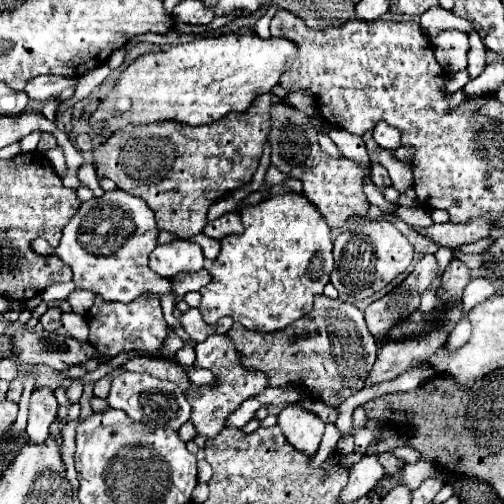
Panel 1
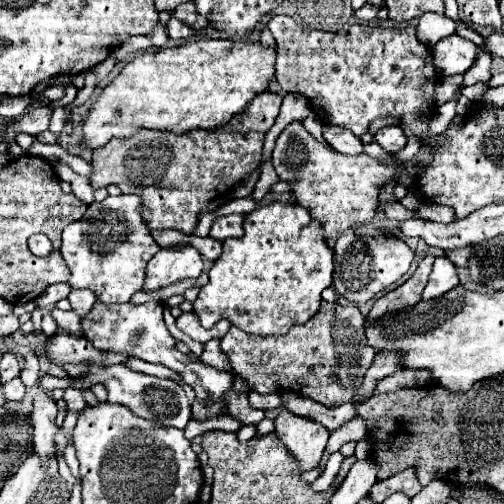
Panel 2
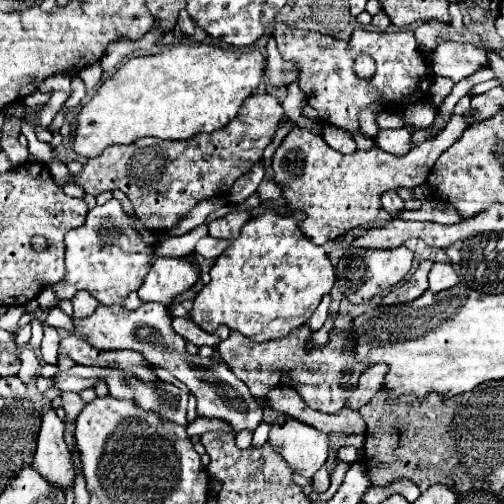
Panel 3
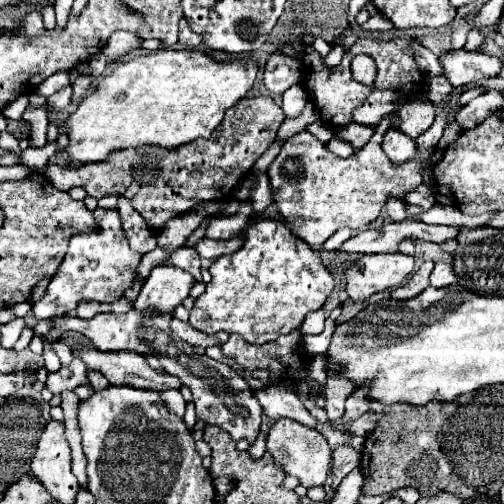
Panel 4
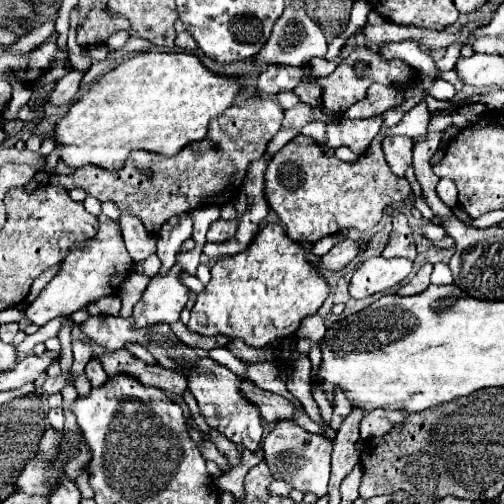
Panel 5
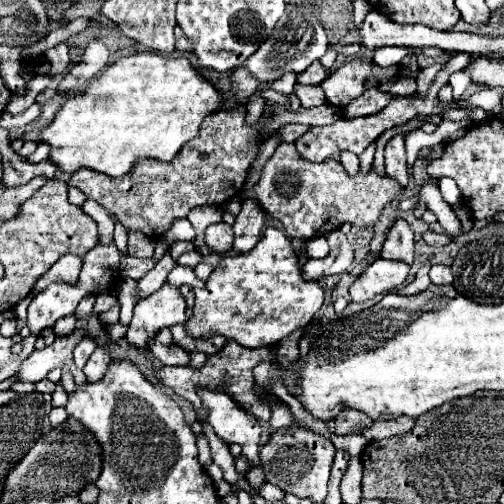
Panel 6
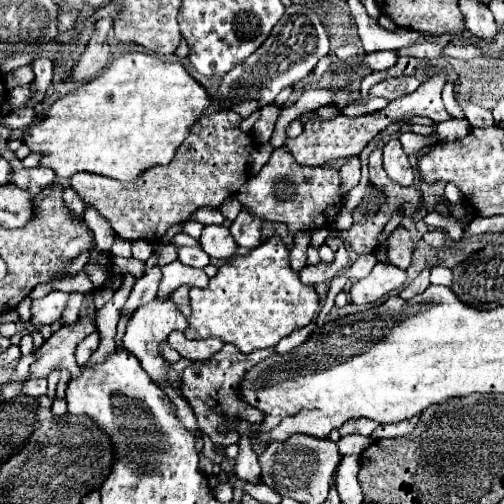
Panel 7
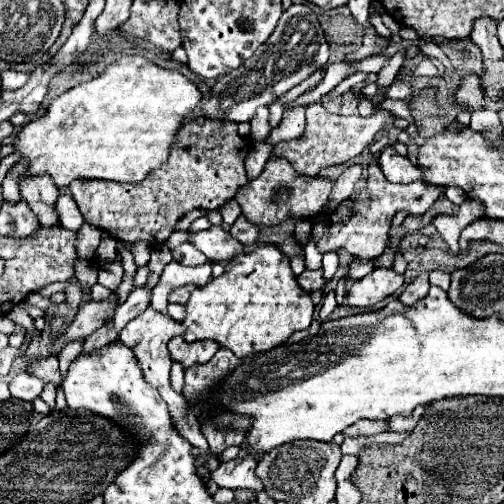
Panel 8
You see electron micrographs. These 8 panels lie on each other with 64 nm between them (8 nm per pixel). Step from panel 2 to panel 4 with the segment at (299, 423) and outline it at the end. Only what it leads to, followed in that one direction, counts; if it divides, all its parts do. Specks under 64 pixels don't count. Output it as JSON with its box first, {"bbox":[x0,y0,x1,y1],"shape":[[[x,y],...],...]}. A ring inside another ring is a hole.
{"bbox":[266,418,330,488],"shape":[[[280,418],[268,432],[266,436],[266,450],[274,458],[276,464],[284,468],[286,474],[296,476],[304,488],[314,488],[314,486],[324,486],[328,478],[328,468],[330,468],[330,446],[326,438],[304,424],[296,424],[296,420]]]}

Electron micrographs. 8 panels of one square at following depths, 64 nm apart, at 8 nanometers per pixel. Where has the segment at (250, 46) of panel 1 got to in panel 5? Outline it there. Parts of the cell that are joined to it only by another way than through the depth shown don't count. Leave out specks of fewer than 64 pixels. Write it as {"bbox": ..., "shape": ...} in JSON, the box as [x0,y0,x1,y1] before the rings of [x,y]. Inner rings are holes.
{"bbox":[52,52,244,170],"shape":[[[144,52],[132,56],[104,76],[100,76],[80,98],[76,98],[68,112],[58,120],[56,130],[52,134],[56,146],[62,146],[60,160],[70,168],[82,168],[86,164],[104,168],[104,170],[120,170],[132,150],[158,152],[162,156],[178,154],[186,144],[202,140],[206,136],[206,128],[210,118],[222,114],[228,106],[232,106],[236,94],[244,90],[240,84],[242,78],[228,78],[214,74],[202,66],[198,56],[178,52]]]}

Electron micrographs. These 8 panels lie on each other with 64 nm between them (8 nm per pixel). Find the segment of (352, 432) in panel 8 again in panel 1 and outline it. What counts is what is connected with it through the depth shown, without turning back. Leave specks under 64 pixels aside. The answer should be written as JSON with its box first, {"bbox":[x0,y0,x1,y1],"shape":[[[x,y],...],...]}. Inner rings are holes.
{"bbox":[228,296,378,408],"shape":[[[318,296],[314,310],[308,316],[292,322],[282,332],[264,334],[234,326],[230,328],[228,336],[242,356],[240,362],[244,360],[244,366],[250,370],[264,372],[268,376],[268,386],[292,384],[296,388],[306,388],[332,408],[364,388],[368,370],[378,354],[378,344],[368,332],[364,314],[354,304],[326,296]]]}

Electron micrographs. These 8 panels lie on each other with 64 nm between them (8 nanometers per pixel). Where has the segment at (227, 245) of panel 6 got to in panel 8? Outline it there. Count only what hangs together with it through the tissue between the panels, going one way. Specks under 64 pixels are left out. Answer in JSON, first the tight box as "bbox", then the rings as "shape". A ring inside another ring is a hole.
{"bbox":[190,226,244,262],"shape":[[[210,226],[202,232],[190,232],[190,244],[212,262],[230,260],[232,256],[244,252],[244,244],[240,244],[230,236],[230,232],[222,230],[220,226]]]}

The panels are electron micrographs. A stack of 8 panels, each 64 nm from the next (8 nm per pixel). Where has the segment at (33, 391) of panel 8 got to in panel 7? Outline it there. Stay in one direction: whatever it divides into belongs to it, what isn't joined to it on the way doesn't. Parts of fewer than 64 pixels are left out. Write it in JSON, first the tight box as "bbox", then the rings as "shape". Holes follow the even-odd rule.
{"bbox":[22,378,46,398],"shape":[[[28,378],[28,380],[24,380],[22,382],[22,394],[24,396],[34,396],[34,398],[46,394],[46,380],[42,380],[42,378]]]}

